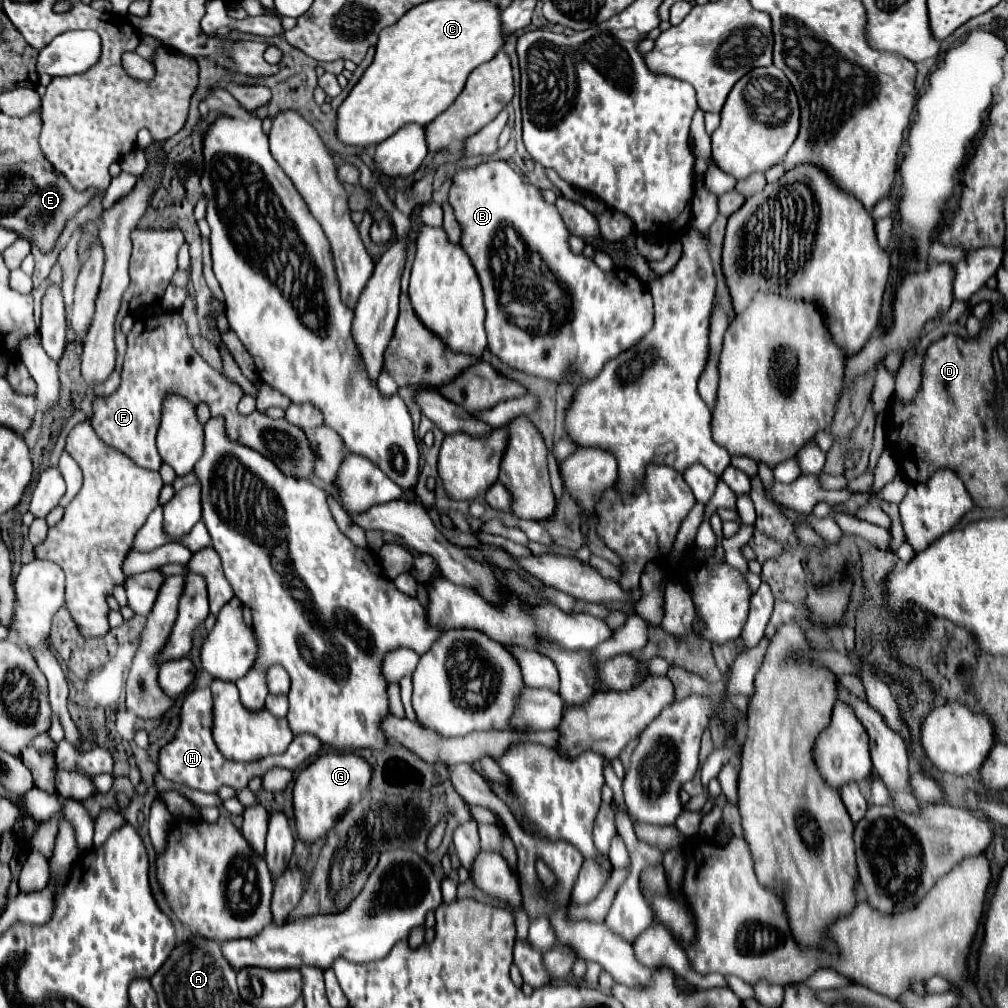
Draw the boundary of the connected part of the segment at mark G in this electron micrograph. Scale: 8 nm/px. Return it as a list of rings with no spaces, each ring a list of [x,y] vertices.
[[[338,751],[322,753],[306,769],[302,769],[294,781],[294,823],[298,837],[304,843],[312,843],[324,837],[336,825],[336,821],[362,799],[370,785],[370,777],[372,765],[366,759],[354,753]]]

